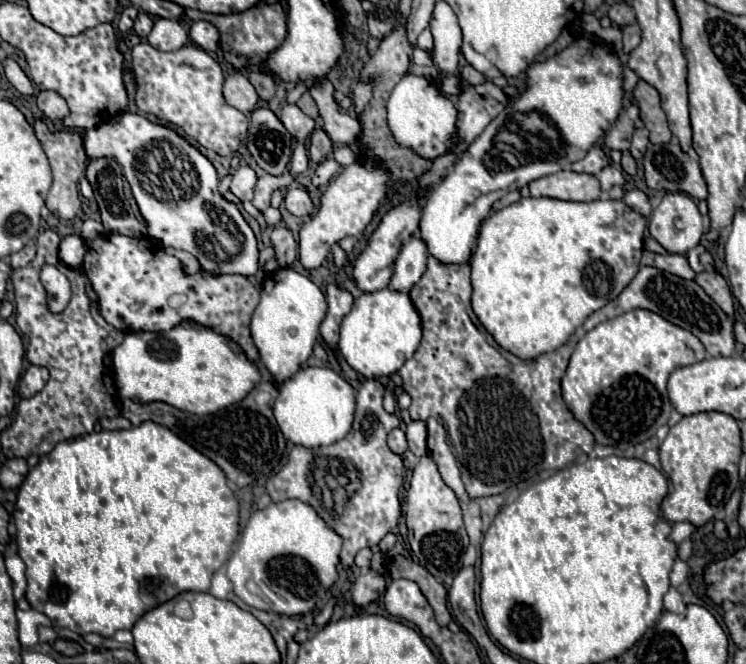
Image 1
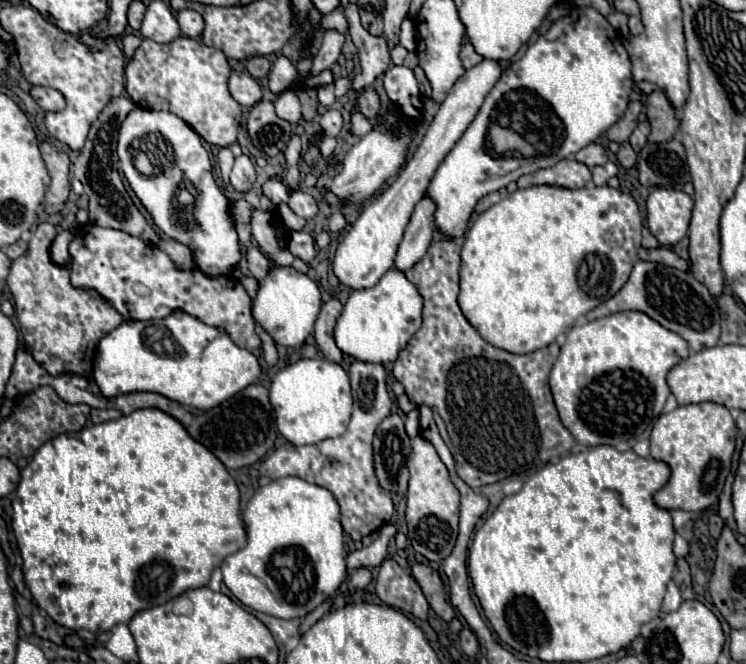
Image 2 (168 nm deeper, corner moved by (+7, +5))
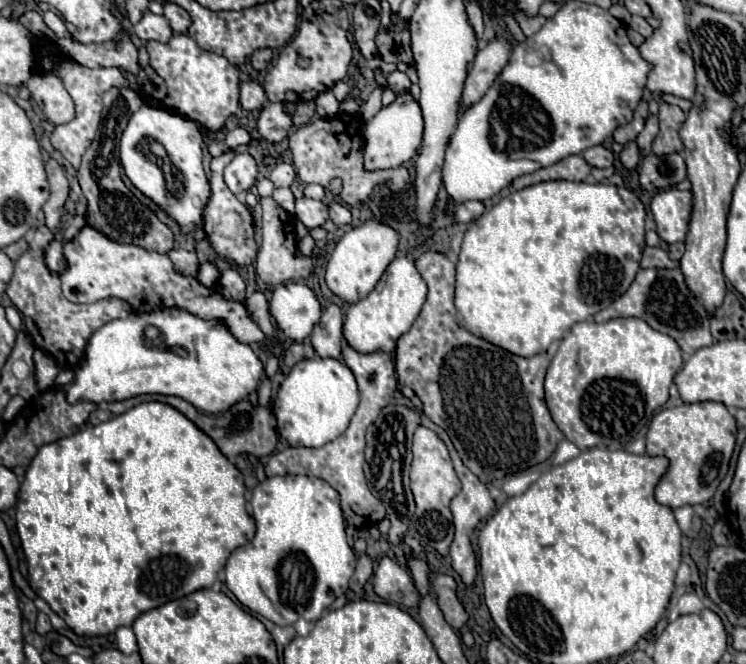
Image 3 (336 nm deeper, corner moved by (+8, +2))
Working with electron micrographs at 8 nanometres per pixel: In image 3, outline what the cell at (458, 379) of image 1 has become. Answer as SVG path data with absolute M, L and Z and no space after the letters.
M426 251L416 259L416 267L428 285L428 297L410 331L406 331L398 339L398 383L410 387L422 399L424 415L450 435L464 465L484 483L492 483L494 479L526 471L528 467L546 461L556 449L556 445L564 439L562 431L556 425L552 433L552 417L544 401L544 375L550 363L550 355L538 353L524 359L472 335L456 319L454 263L438 251Z

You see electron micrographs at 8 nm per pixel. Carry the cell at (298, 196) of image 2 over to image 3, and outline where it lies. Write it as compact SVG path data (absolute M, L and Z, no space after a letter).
M300 199L296 201L296 217L308 227L322 227L328 219L328 207L322 201L314 201L314 199Z

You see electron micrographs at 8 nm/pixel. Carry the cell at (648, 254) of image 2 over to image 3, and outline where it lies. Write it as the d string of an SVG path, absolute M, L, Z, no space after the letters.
M646 247L644 255L642 255L642 267L678 267L678 261L672 261L668 257L668 253L660 247Z

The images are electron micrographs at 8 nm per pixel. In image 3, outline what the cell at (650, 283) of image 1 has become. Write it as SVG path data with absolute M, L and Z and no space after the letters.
M640 269L630 289L610 307L594 315L596 321L608 321L616 317L638 317L646 321L654 331L670 335L688 355L714 343L714 337L710 333L710 317L686 287L680 269Z

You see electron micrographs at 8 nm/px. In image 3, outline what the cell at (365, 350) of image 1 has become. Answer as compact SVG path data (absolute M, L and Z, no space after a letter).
M396 257L384 271L374 291L362 301L350 305L344 321L344 337L348 345L360 353L374 351L390 353L396 347L398 337L412 327L424 301L426 301L426 283L418 273L414 261L408 257Z

